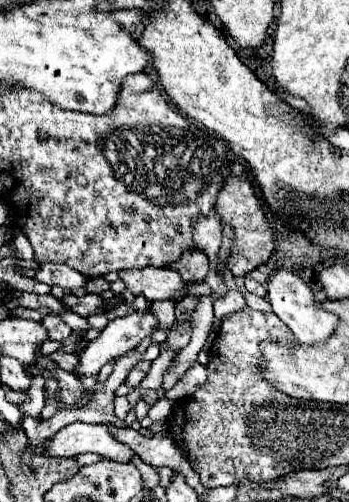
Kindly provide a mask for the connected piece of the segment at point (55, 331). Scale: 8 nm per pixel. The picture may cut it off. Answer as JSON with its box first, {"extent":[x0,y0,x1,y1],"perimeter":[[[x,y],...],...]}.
{"extent":[41,314,73,342],"perimeter":[[[47,314],[47,316],[43,318],[41,324],[47,328],[47,332],[49,332],[49,340],[57,340],[57,342],[61,342],[61,340],[65,340],[65,338],[73,332],[73,330],[61,320],[59,314]]]}

